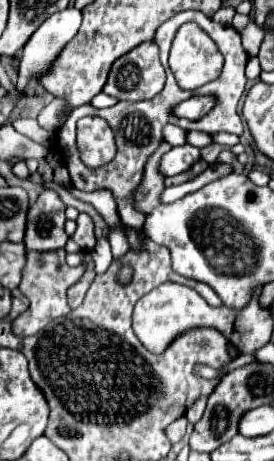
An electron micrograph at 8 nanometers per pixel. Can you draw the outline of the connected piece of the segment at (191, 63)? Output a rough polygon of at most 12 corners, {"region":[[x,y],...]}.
{"region":[[194,22],[177,31],[168,63],[187,90],[215,80],[223,58]]}

